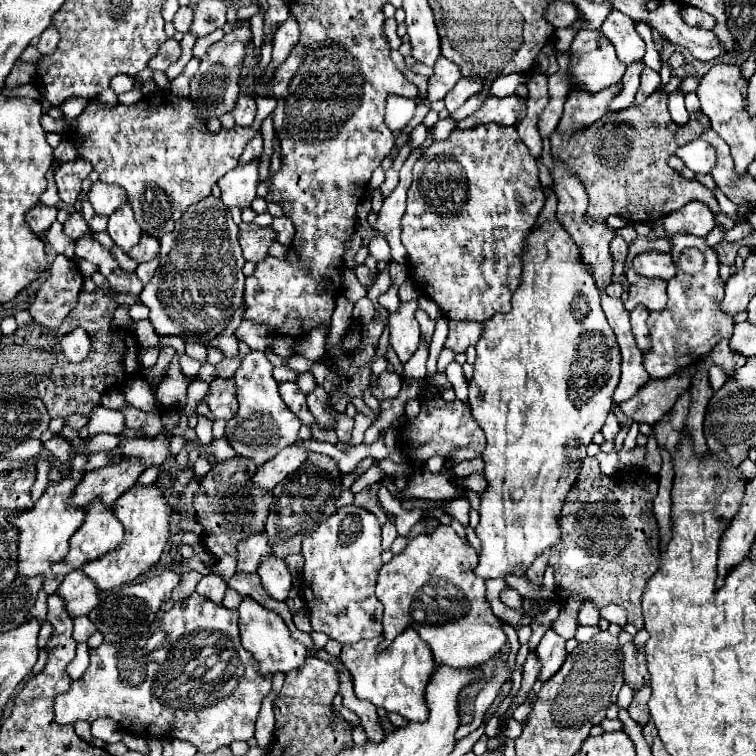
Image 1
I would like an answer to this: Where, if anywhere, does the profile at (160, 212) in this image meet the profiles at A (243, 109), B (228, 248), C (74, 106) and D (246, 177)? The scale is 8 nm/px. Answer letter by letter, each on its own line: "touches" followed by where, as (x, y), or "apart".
A: touches (253, 118)
B: touches (182, 215)
C: touches (83, 109)
D: touches (226, 173)

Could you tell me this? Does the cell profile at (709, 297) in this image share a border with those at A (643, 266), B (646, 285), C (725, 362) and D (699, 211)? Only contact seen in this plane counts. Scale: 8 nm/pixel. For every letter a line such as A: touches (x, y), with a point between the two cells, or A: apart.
A: touches (675, 267)
B: touches (666, 301)
C: touches (717, 344)
D: touches (687, 233)

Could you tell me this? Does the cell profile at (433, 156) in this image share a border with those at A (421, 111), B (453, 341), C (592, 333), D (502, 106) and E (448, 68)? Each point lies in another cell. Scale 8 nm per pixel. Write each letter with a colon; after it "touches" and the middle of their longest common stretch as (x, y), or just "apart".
A: apart
B: touches (465, 320)
C: touches (517, 286)
D: touches (484, 123)
E: apart

